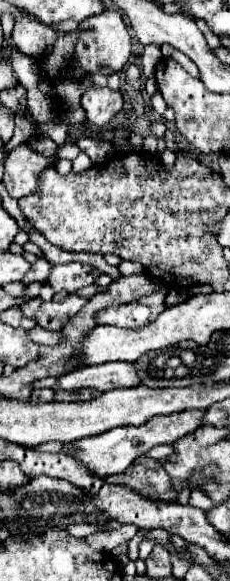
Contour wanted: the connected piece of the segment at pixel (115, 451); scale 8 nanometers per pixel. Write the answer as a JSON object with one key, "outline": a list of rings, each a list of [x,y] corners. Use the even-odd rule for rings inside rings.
{"outline":[[[182,410],[176,414],[168,414],[168,416],[156,416],[140,426],[122,426],[122,428],[114,428],[110,432],[104,432],[100,436],[82,438],[82,440],[74,442],[74,446],[76,446],[74,458],[84,462],[84,466],[88,466],[88,470],[96,472],[100,478],[106,478],[110,474],[120,474],[136,458],[140,458],[140,454],[148,452],[150,448],[154,448],[158,444],[172,444],[178,438],[200,428],[202,414],[204,414],[204,410]]]}

